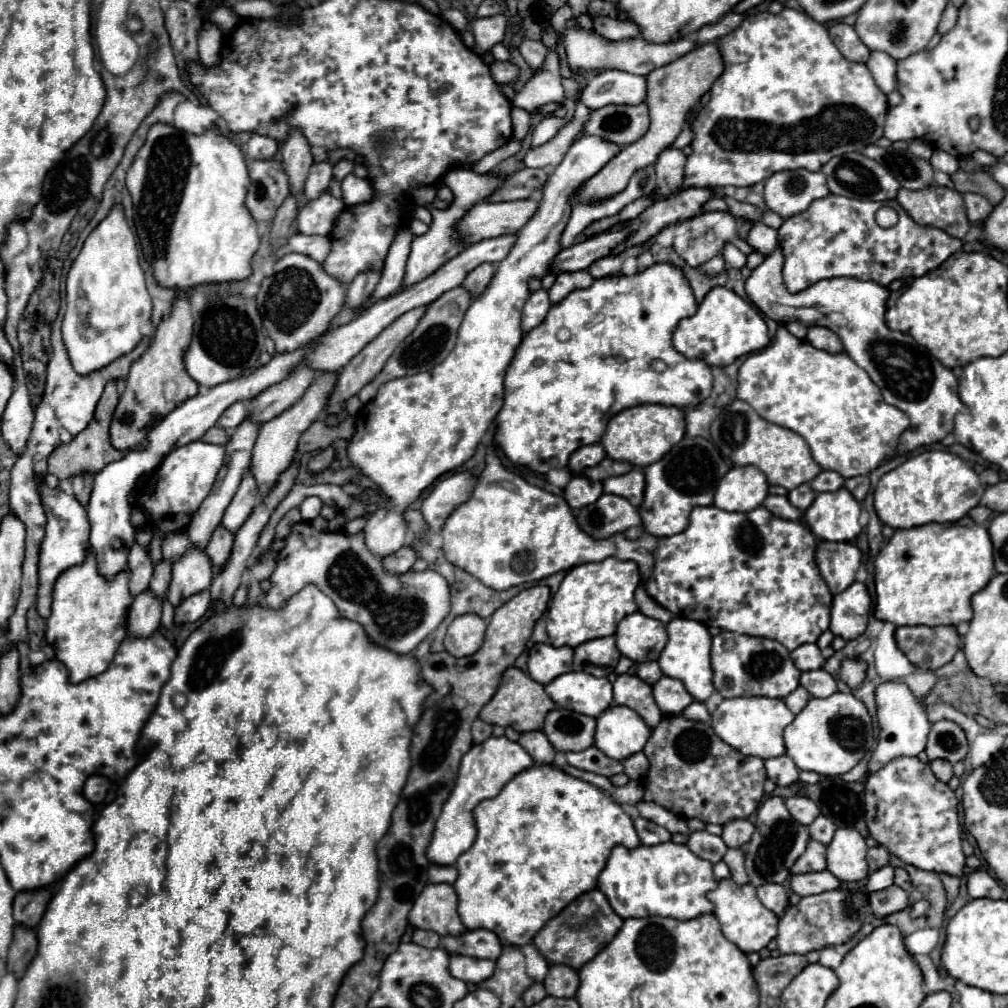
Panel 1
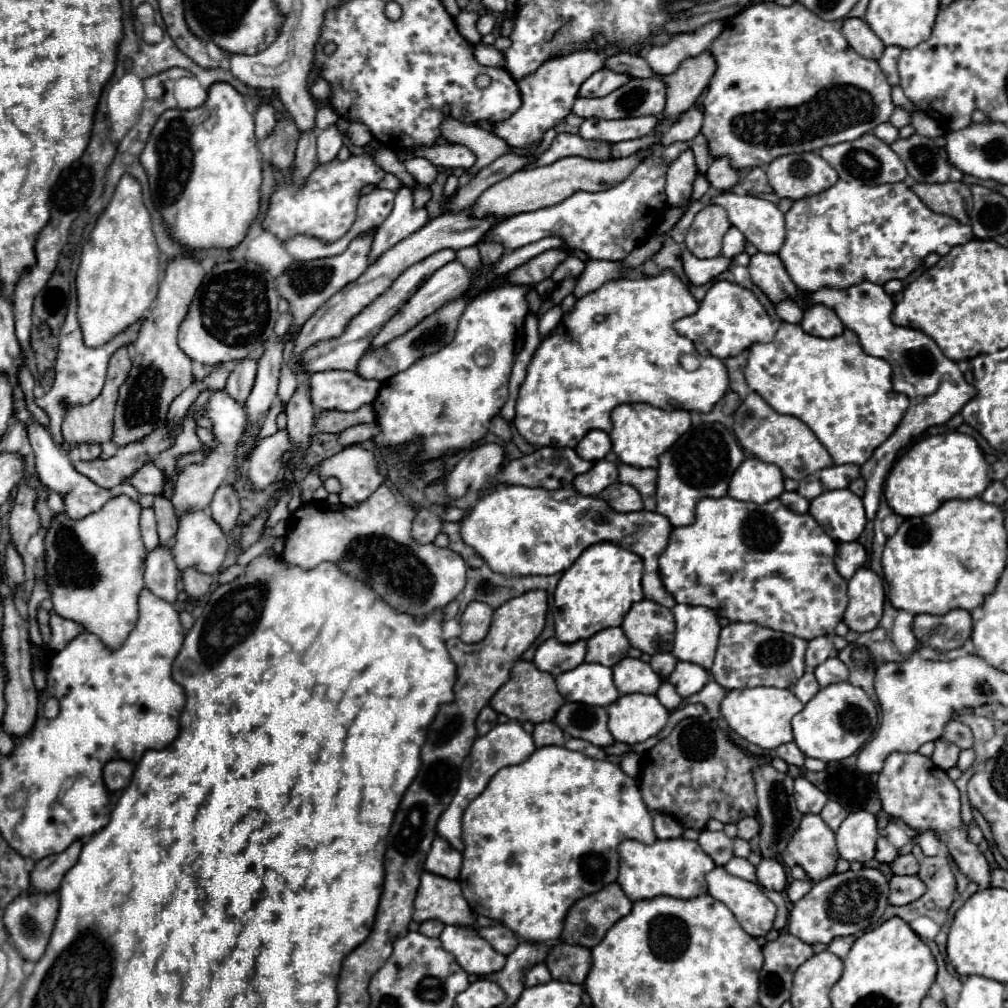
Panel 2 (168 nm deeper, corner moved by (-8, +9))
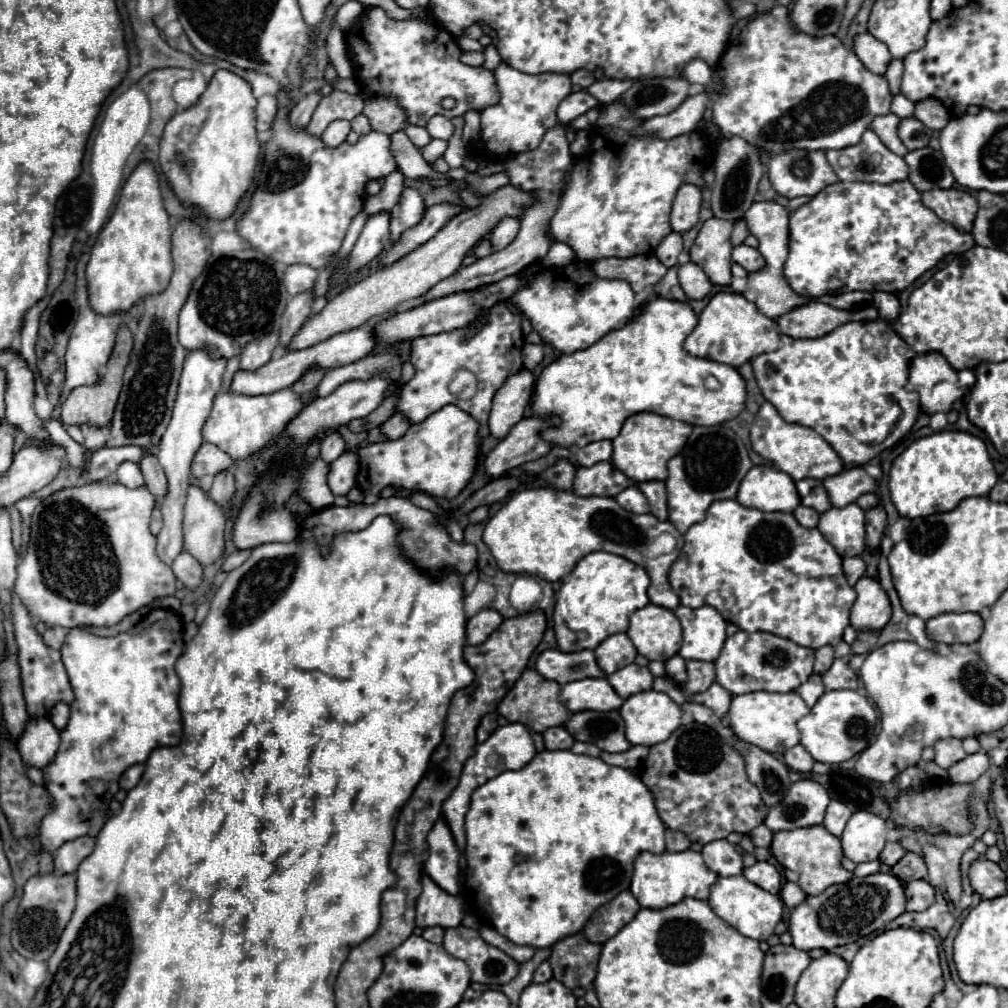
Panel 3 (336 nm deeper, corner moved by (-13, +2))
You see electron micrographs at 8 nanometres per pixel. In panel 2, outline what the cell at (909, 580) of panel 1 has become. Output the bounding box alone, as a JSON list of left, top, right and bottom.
[883,497,1007,615]

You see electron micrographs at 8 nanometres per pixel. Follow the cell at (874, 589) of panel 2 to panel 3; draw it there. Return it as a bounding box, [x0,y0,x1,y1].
[850,578,892,632]

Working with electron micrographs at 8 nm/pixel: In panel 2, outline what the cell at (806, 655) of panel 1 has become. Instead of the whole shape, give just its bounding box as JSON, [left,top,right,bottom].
[805,637,835,667]

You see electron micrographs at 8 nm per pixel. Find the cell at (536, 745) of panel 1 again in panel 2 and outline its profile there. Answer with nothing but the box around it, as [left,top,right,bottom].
[533,721,565,747]

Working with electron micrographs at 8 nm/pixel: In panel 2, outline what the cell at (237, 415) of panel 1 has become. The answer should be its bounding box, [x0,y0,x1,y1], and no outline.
[225,357,257,403]

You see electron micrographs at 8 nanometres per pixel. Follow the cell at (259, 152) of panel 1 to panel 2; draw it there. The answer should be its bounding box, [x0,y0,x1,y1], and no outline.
[255,103,277,139]

